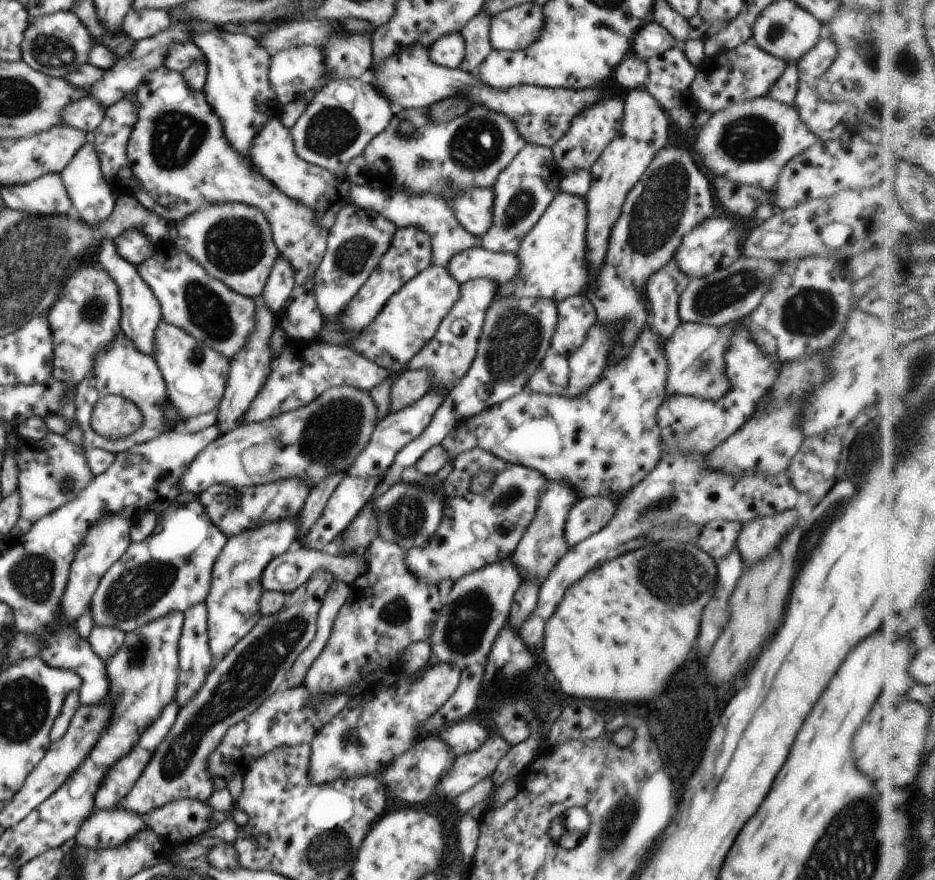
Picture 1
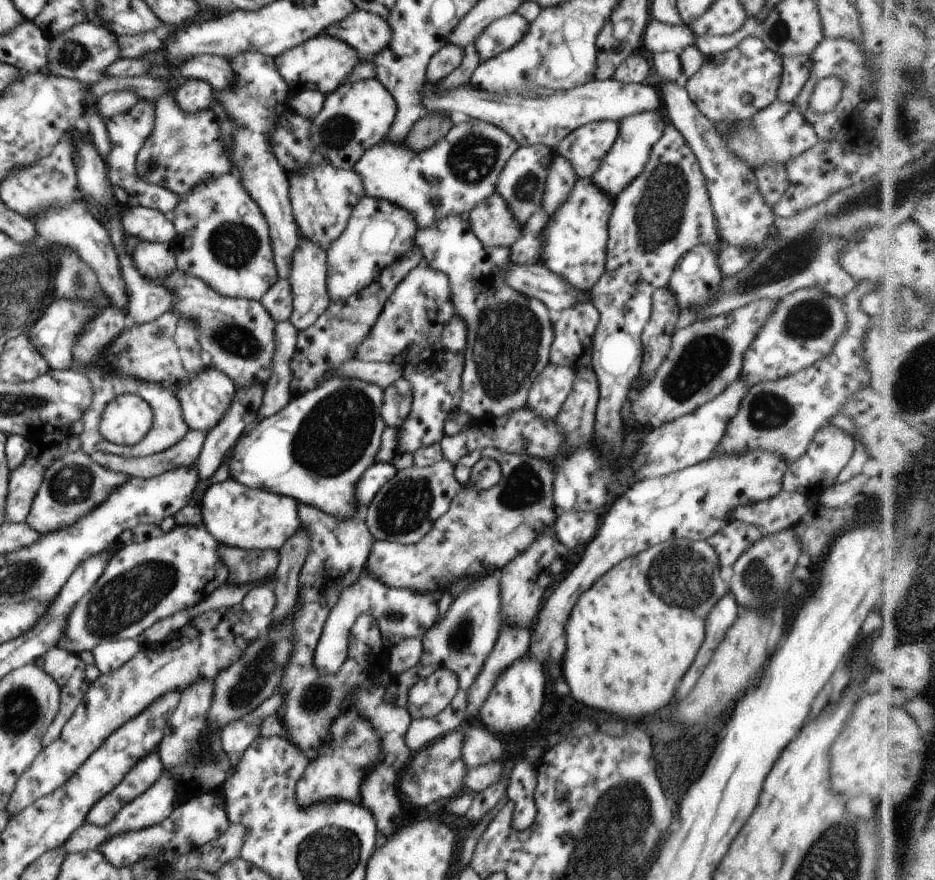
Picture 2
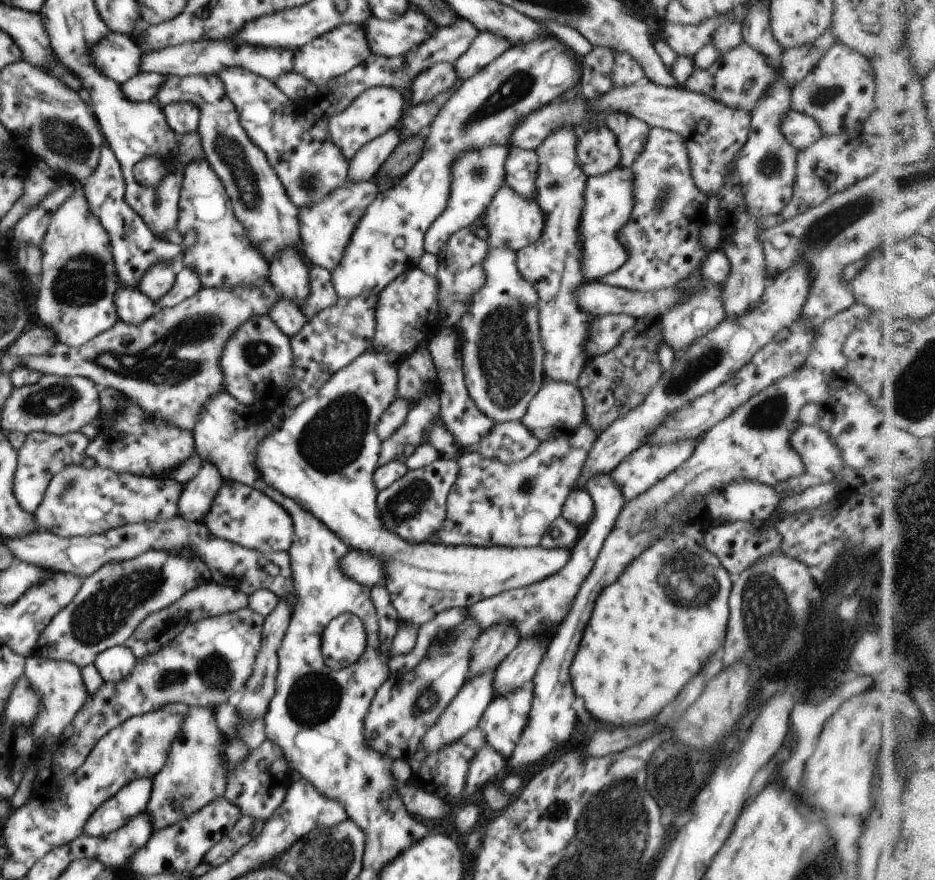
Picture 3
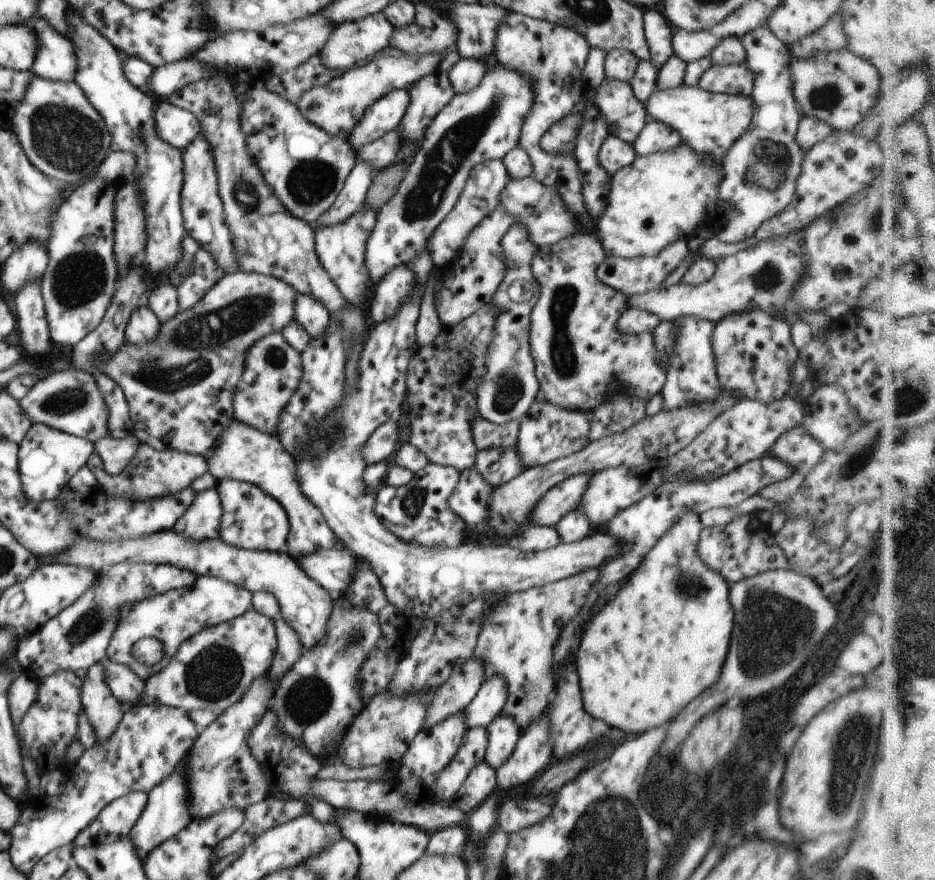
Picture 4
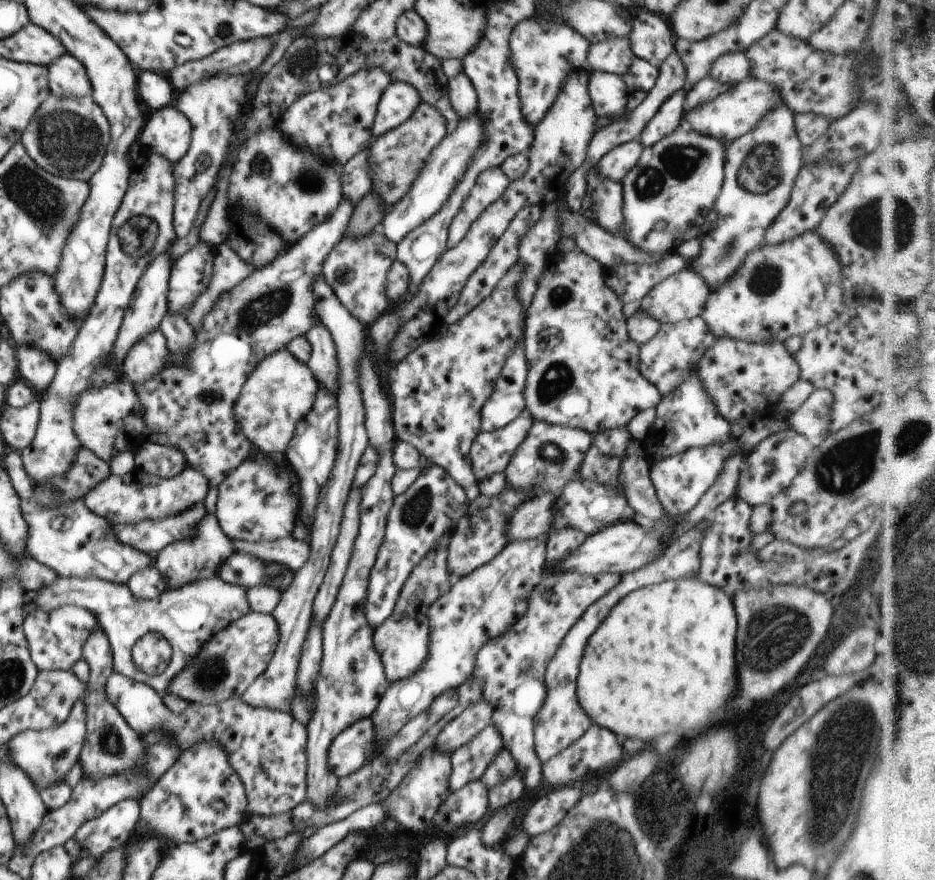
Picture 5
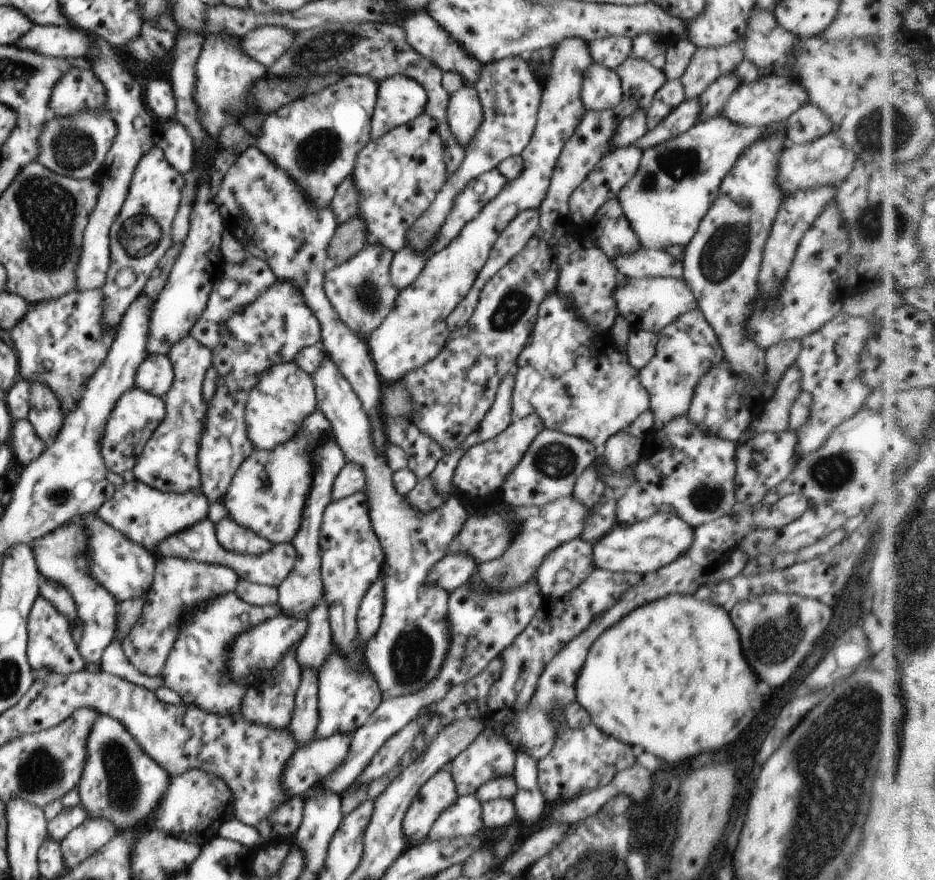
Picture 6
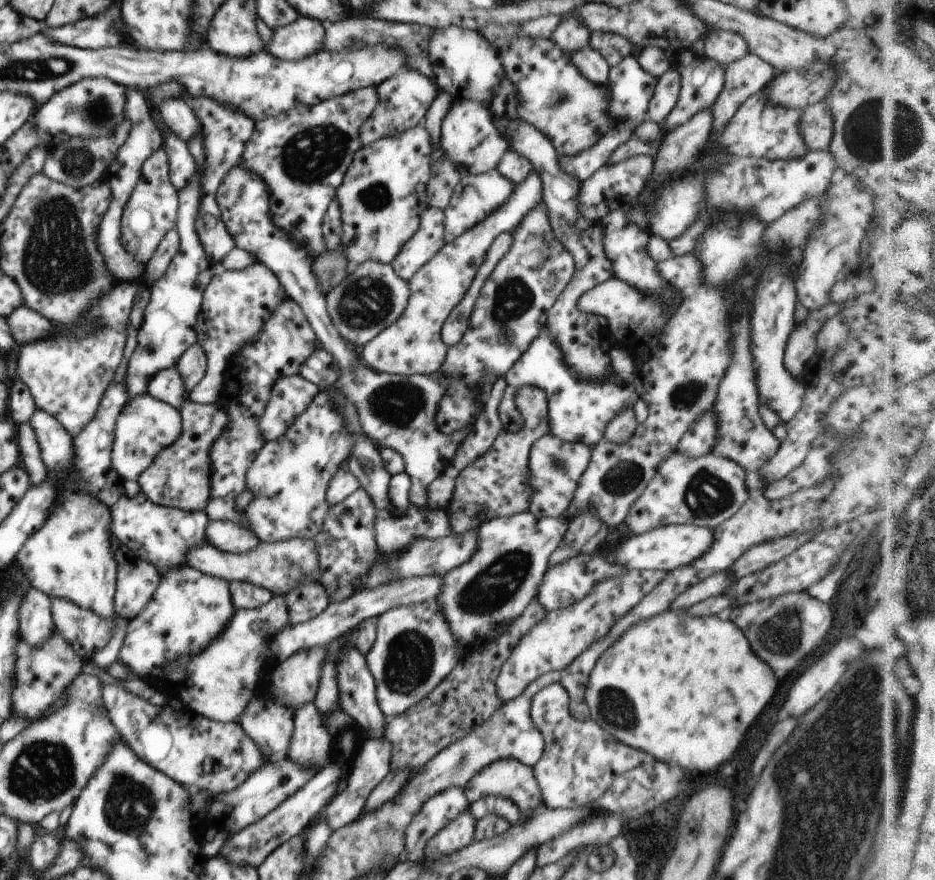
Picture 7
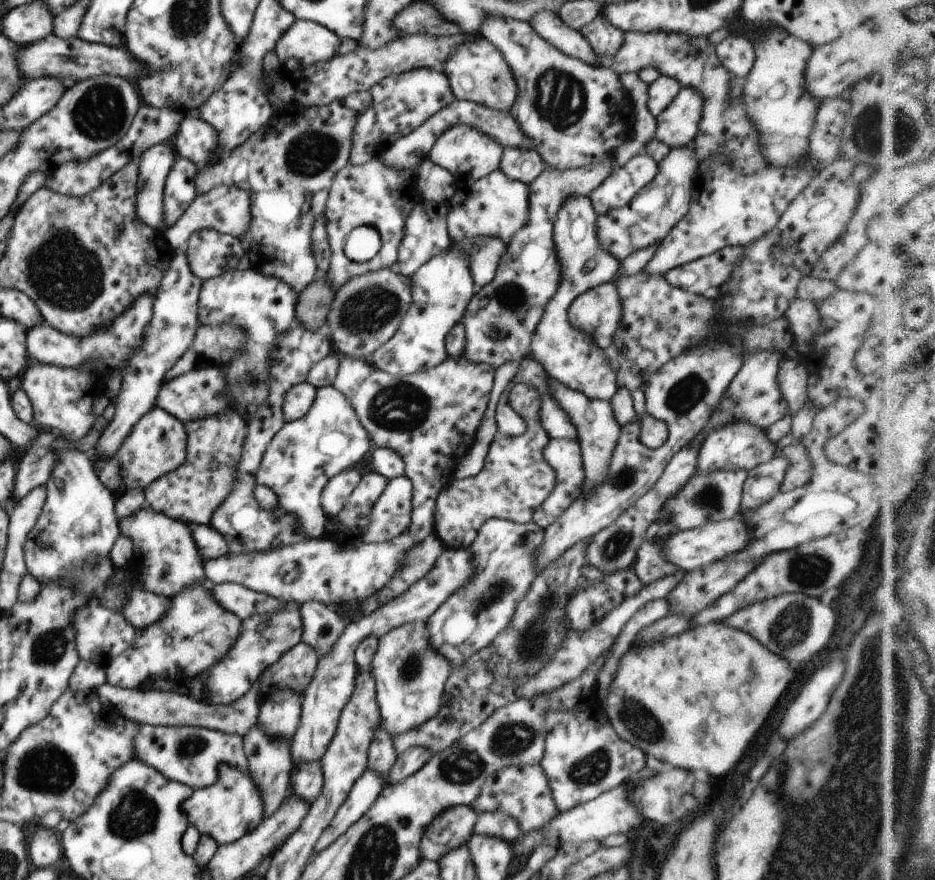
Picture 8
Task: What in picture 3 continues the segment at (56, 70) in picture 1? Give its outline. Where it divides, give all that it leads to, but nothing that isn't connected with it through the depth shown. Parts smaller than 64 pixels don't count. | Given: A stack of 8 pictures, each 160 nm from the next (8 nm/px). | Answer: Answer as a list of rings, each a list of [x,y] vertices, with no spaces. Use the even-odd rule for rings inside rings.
[[[114,32],[104,37],[104,40],[91,50],[96,66],[108,78],[120,84],[141,72],[140,64],[143,53],[140,47],[136,50],[136,44],[128,35]]]

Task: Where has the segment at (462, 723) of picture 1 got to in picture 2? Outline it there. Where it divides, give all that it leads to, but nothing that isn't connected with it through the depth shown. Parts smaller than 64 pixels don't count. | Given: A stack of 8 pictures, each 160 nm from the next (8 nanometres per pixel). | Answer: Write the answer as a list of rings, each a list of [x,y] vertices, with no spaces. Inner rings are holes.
[[[474,722],[464,725],[462,758],[468,769],[476,768],[504,758],[504,748],[500,739]]]

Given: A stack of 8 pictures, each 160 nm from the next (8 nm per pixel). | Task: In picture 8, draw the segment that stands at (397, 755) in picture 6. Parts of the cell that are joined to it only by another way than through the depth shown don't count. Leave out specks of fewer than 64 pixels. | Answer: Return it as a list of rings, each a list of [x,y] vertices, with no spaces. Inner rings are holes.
[[[367,770],[354,782],[354,787],[350,790],[348,798],[344,805],[336,812],[336,816],[329,826],[326,826],[320,839],[314,846],[314,853],[322,852],[324,848],[328,848],[332,842],[335,842],[353,823],[358,822],[360,818],[374,804],[374,800],[378,798],[380,792],[384,790],[385,781],[382,776],[374,770]]]

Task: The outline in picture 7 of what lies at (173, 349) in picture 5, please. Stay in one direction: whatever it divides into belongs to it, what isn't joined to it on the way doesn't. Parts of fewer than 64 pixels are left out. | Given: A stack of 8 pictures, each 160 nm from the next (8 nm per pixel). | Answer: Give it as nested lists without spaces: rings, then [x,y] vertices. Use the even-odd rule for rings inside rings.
[[[195,343],[180,356],[175,368],[184,382],[186,394],[190,394],[190,391],[194,390],[205,376],[207,370],[206,352]],[[186,398],[178,408],[182,432],[170,446],[164,446],[154,462],[138,476],[141,492],[159,506],[180,510],[205,510],[210,498],[210,448],[222,430],[226,429],[228,414],[218,403],[200,404]]]

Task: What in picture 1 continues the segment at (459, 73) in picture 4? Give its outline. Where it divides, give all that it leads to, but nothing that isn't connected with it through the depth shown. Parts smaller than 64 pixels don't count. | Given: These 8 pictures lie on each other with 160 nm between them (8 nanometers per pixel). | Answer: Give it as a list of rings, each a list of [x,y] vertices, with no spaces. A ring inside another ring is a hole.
[[[533,2],[522,3],[491,18],[490,44],[497,51],[524,50],[537,40],[544,23],[542,7]]]

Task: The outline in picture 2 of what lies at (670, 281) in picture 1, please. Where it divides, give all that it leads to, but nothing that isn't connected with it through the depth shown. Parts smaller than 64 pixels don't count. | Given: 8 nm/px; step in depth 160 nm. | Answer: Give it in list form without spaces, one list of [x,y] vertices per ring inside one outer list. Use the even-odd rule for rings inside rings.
[[[667,286],[653,292],[651,315],[641,334],[643,345],[640,373],[648,382],[654,378],[658,367],[667,357],[679,311],[675,296]]]

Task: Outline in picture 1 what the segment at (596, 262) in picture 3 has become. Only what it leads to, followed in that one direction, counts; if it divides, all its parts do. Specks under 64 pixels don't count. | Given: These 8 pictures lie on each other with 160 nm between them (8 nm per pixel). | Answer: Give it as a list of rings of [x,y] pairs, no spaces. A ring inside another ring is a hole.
[[[561,190],[532,227],[532,230],[522,239],[516,252],[521,264],[519,273],[512,282],[498,286],[499,291],[496,297],[499,299],[511,299],[512,297],[545,298],[552,299],[558,304],[565,298],[584,295],[585,289],[591,282],[591,272],[587,261],[587,214],[587,202],[584,196],[579,197]]]

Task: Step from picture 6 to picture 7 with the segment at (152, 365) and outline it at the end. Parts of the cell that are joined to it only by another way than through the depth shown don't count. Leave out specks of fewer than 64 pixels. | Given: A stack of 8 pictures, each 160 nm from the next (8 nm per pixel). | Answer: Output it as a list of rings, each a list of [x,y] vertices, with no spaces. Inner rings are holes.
[[[175,366],[156,372],[150,378],[150,382],[146,386],[146,392],[153,398],[166,402],[166,404],[170,404],[170,406],[174,406],[176,409],[186,402],[186,398],[189,398],[181,375]]]

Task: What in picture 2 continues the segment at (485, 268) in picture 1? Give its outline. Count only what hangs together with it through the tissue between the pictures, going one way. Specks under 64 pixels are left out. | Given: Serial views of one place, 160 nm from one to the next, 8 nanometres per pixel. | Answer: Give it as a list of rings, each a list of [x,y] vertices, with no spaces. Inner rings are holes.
[[[510,262],[505,271],[505,281],[522,294],[537,298],[550,310],[563,311],[591,302],[590,289],[575,289],[543,264],[522,266]]]

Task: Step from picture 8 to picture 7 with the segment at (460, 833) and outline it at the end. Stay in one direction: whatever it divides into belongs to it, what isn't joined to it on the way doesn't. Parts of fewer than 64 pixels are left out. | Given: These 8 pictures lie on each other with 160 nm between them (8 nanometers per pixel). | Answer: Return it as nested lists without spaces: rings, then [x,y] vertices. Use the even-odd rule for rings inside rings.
[[[459,787],[446,788],[428,798],[404,830],[404,859],[419,862],[425,858],[424,848],[428,840],[438,834],[444,824],[452,822],[458,814],[469,810],[469,804],[465,792]]]

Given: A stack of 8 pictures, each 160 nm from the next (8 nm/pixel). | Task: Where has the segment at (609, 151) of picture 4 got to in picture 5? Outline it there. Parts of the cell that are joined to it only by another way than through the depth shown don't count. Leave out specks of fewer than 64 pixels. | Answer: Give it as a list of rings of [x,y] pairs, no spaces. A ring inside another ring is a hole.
[[[639,140],[628,141],[614,147],[598,161],[595,172],[601,177],[620,183],[636,166],[643,147]]]

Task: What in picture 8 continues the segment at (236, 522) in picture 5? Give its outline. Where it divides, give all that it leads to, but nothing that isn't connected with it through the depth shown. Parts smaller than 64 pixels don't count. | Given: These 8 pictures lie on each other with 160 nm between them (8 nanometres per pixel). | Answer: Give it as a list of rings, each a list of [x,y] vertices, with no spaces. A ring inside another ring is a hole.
[[[332,385],[321,387],[306,416],[286,422],[272,438],[258,466],[256,484],[267,486],[278,496],[278,506],[294,518],[294,530],[306,534],[307,539],[318,539],[325,536],[329,519],[321,502],[324,486],[340,472],[354,469],[373,449],[369,435],[344,394]]]

